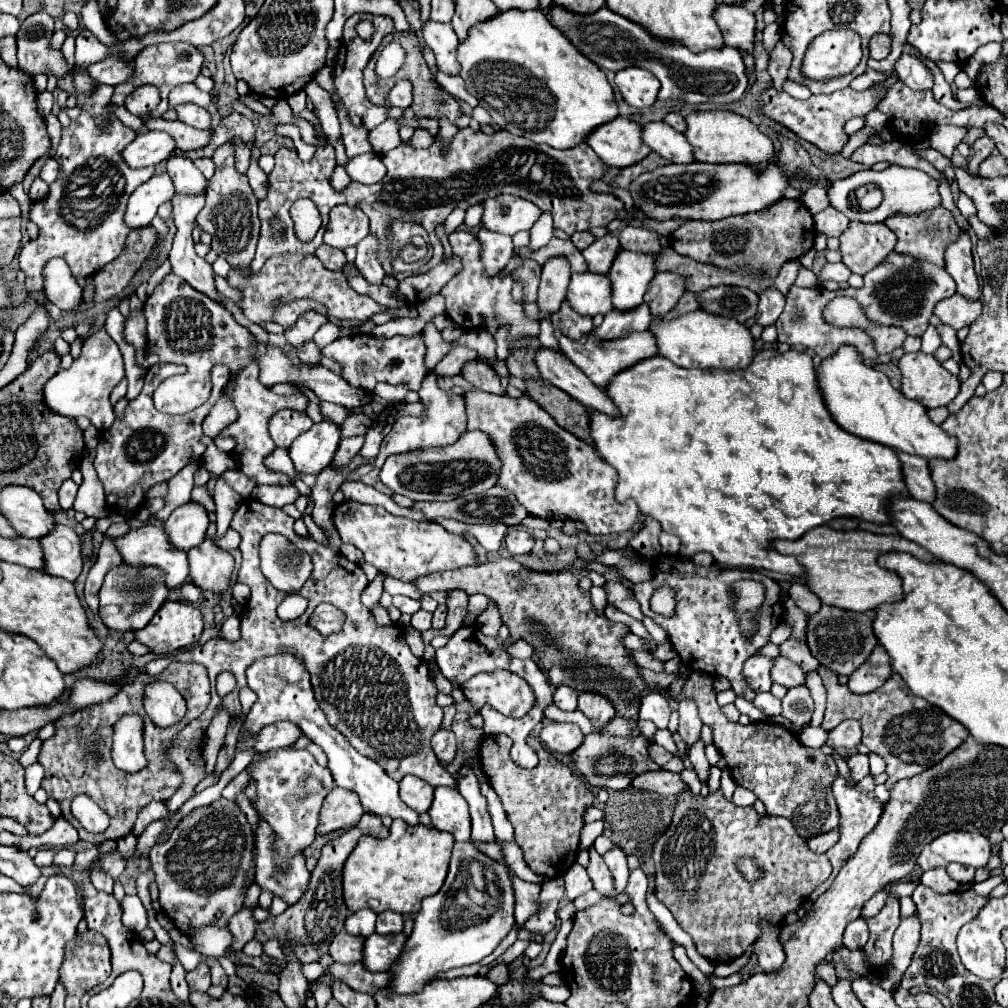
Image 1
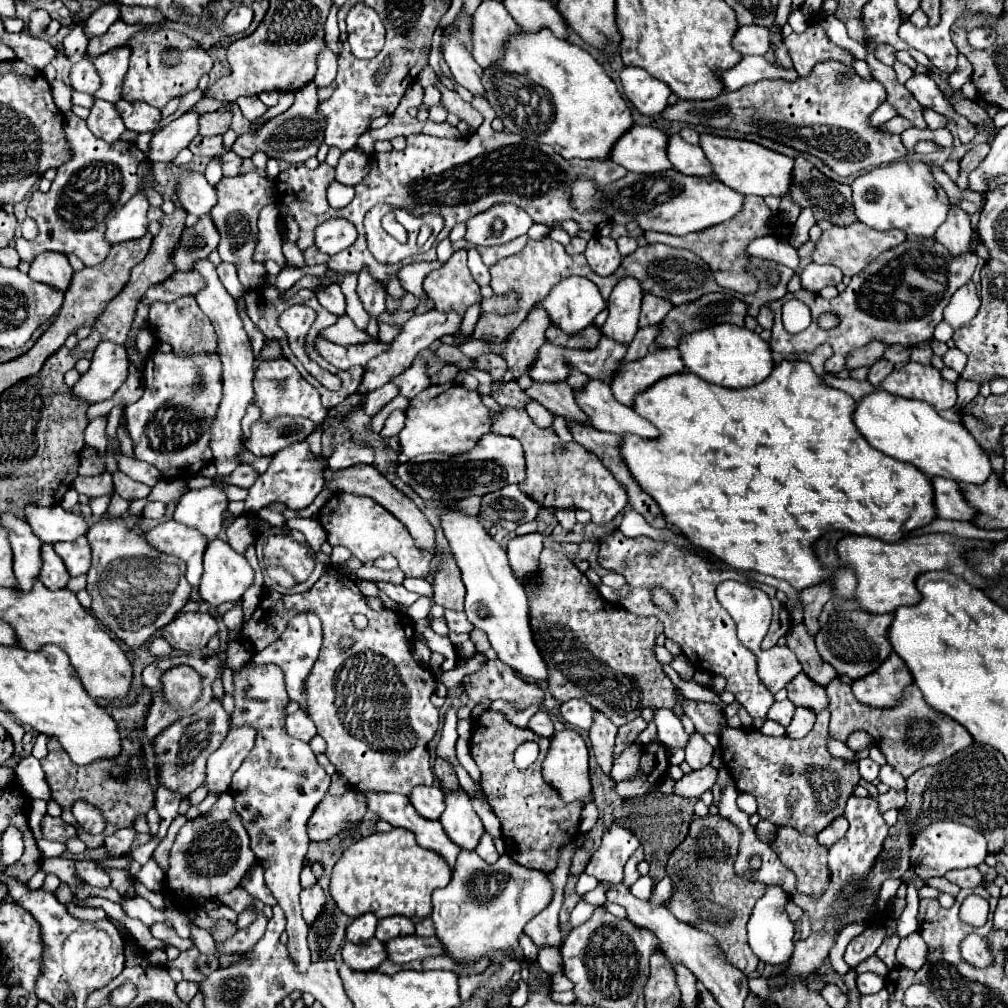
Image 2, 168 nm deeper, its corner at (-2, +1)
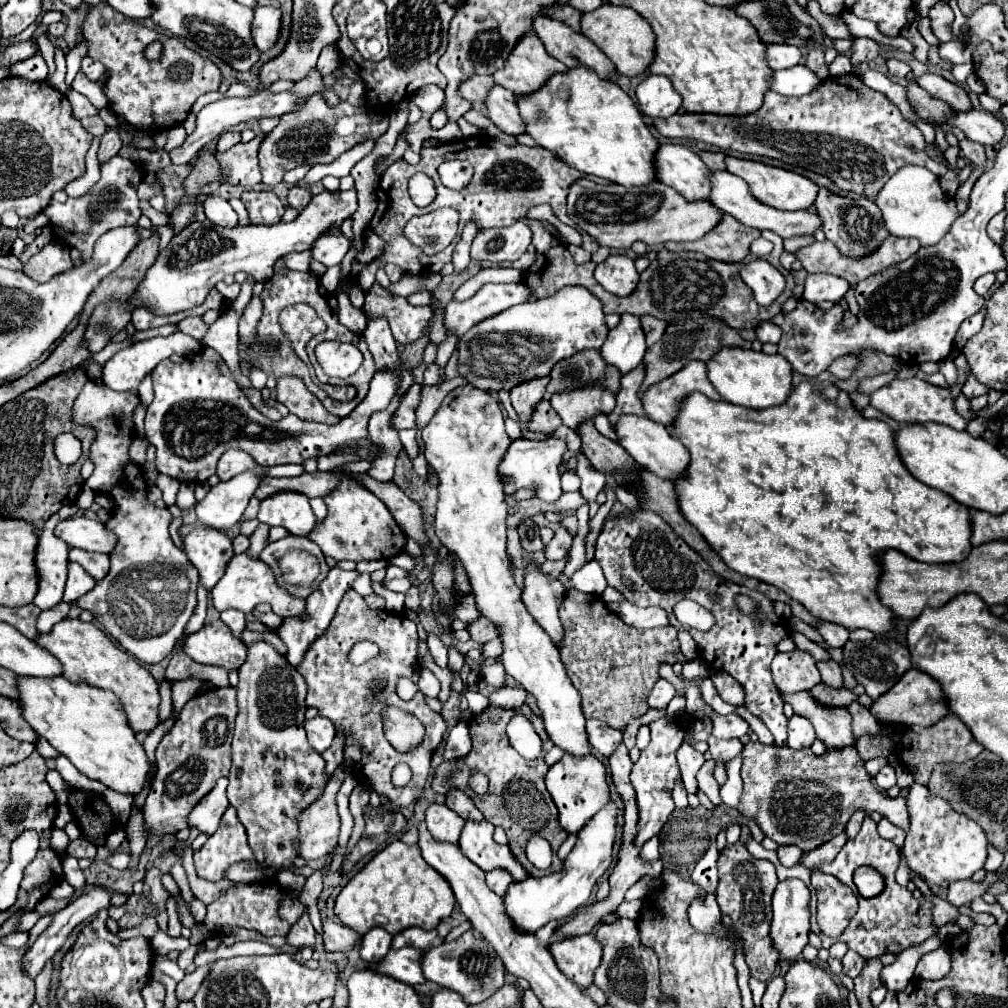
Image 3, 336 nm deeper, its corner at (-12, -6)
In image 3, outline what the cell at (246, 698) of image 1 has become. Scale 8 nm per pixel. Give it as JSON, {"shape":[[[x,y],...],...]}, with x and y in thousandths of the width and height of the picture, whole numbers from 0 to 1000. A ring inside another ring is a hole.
{"shape":[[[261,635],[247,641],[245,655],[237,663],[237,708],[225,792],[245,823],[255,855],[269,861],[291,859],[289,851],[295,849],[295,810],[318,790],[324,778],[322,754],[309,742],[301,722],[303,690],[303,673],[283,657],[281,649]]]}

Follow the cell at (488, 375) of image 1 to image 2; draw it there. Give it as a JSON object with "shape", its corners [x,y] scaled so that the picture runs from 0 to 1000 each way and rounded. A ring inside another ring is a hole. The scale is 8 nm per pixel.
{"shape":[[[489,378],[487,380],[487,394],[497,402],[497,404],[521,404],[525,394],[521,388],[511,380],[511,378]]]}

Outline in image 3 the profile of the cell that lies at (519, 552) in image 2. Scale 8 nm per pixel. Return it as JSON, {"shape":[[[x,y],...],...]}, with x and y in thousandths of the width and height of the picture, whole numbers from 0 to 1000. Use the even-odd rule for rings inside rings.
{"shape":[[[533,560],[521,563],[521,585],[519,597],[525,609],[529,609],[531,617],[545,629],[549,639],[557,643],[559,637],[559,621],[555,617],[555,601],[561,591],[561,581],[555,575],[549,575],[535,567]]]}

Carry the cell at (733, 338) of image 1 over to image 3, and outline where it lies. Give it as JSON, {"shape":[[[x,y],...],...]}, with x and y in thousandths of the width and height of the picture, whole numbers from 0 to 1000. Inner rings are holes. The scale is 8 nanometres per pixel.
{"shape":[[[717,345],[709,355],[701,361],[701,371],[705,381],[711,385],[717,397],[725,401],[733,401],[739,405],[765,405],[777,401],[783,391],[785,391],[785,363],[775,355],[773,351],[763,353],[757,349],[747,349],[747,347],[733,347],[733,345]]]}

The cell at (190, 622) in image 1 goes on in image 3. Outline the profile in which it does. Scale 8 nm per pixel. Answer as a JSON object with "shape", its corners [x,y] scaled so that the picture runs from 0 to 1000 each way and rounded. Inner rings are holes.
{"shape":[[[213,615],[211,619],[205,619],[197,627],[186,631],[182,643],[193,657],[219,661],[225,667],[237,665],[245,653],[245,641],[233,633],[219,615]]]}

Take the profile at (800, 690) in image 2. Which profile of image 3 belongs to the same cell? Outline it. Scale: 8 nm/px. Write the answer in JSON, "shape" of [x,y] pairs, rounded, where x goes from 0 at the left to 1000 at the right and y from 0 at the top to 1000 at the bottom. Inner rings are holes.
{"shape":[[[801,685],[789,688],[775,688],[777,696],[785,698],[789,708],[805,714],[811,732],[820,740],[820,744],[834,744],[848,740],[848,730],[844,724],[844,708],[840,702],[820,702],[811,698]]]}

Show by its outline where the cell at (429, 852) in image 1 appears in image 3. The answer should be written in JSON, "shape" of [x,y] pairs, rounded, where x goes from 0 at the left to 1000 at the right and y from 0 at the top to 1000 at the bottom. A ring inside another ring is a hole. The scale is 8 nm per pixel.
{"shape":[[[394,833],[346,873],[334,889],[332,909],[338,917],[350,921],[358,929],[372,919],[378,919],[392,929],[408,919],[420,923],[434,921],[434,917],[449,905],[449,899],[451,895],[445,877],[418,851],[416,839],[404,839]]]}

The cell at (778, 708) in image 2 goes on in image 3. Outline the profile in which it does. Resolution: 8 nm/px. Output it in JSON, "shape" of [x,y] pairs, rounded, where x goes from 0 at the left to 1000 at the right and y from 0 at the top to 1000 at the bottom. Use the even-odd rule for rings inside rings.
{"shape":[[[787,710],[783,712],[783,742],[795,744],[795,742],[805,742],[805,738],[811,734],[809,724],[801,712]]]}

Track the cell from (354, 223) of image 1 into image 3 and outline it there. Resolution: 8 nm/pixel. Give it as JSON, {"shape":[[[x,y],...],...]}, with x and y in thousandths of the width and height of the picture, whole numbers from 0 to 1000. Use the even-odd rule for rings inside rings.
{"shape":[[[318,234],[309,248],[311,256],[322,264],[338,262],[344,250],[346,250],[346,240],[340,234]]]}

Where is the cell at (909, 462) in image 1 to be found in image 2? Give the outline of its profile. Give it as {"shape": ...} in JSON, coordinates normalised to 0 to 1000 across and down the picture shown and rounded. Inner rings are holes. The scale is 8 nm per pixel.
{"shape":[[[924,473],[924,481],[926,481],[926,497],[932,513],[951,515],[951,517],[961,517],[967,513],[967,505],[955,495],[947,477]]]}

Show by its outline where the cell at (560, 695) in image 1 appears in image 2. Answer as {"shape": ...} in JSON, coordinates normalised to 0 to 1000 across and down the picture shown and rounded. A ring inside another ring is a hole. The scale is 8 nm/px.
{"shape":[[[564,693],[557,699],[557,709],[563,717],[582,725],[588,715],[588,701],[580,693]]]}

